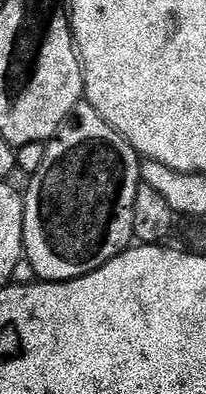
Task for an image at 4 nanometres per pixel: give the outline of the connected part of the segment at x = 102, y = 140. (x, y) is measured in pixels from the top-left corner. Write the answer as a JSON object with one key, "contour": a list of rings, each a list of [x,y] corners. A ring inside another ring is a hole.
{"contour":[[[85,100],[80,102],[75,113],[68,118],[66,126],[47,143],[45,164],[41,164],[41,168],[37,168],[37,172],[30,175],[28,182],[31,183],[28,184],[27,190],[25,189],[23,194],[23,253],[25,259],[33,266],[36,279],[45,282],[68,282],[74,278],[80,278],[97,268],[101,268],[106,262],[113,260],[121,251],[132,245],[135,237],[133,232],[133,200],[137,200],[137,188],[141,184],[140,165],[140,155],[136,154],[134,148],[88,102]]]}

